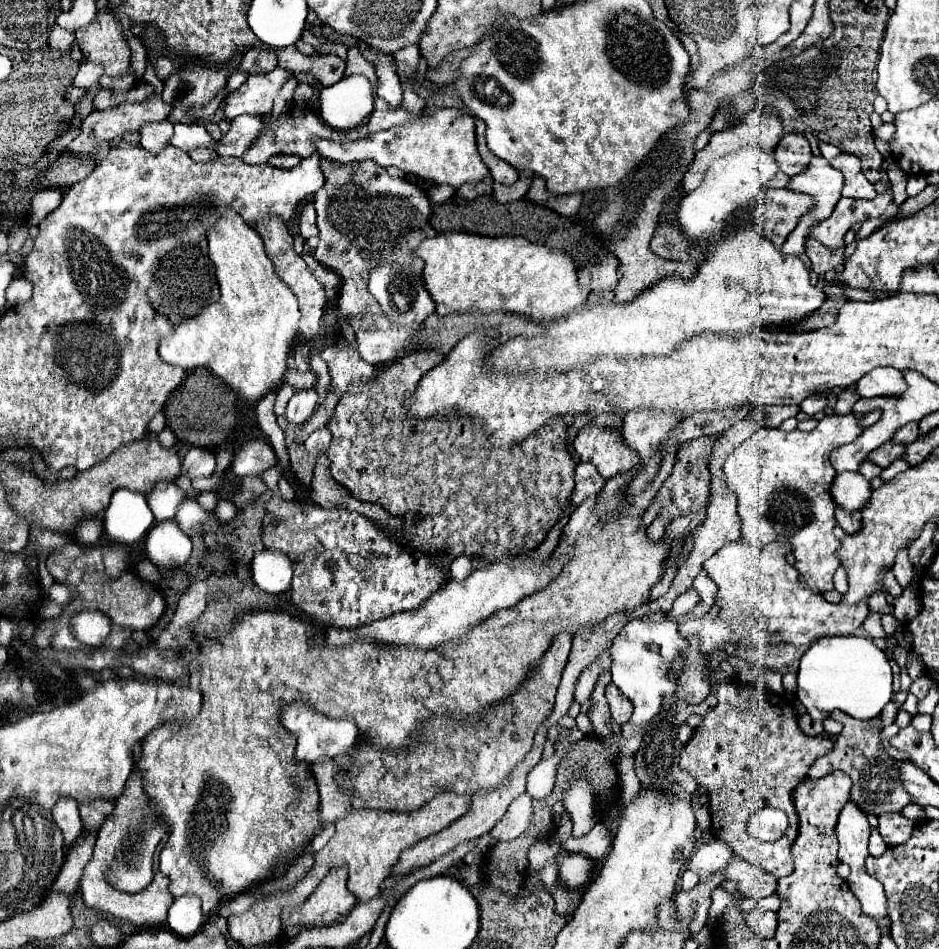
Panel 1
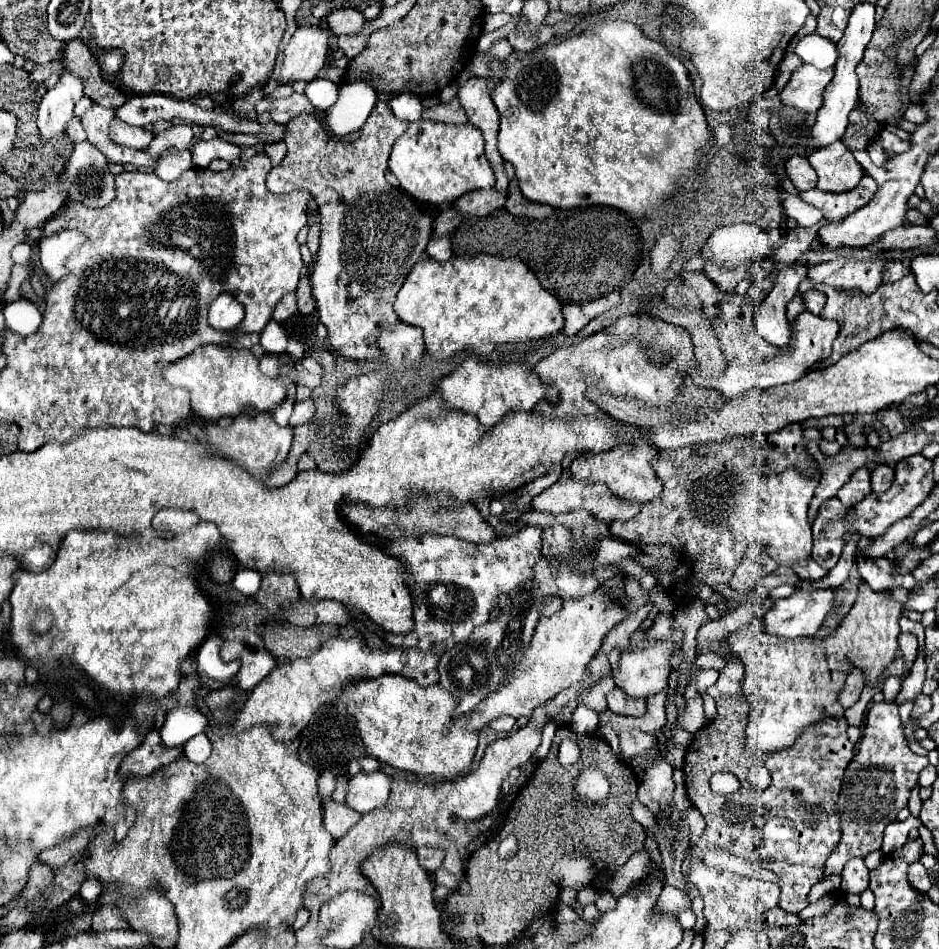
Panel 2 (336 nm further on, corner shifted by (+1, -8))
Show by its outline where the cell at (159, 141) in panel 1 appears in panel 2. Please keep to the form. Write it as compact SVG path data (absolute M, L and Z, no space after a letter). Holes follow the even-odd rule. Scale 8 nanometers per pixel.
M183 151L183 153L169 153L159 157L159 163L155 167L155 173L163 179L163 181L173 181L177 179L183 171L193 167L193 155L191 151Z

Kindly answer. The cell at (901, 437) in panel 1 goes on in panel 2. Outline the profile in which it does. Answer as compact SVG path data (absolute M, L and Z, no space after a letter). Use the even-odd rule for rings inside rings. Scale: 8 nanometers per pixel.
M879 465L873 473L871 473L871 491L875 495L879 493L885 493L889 487L891 487L891 481L893 481L893 469L889 469L887 465Z

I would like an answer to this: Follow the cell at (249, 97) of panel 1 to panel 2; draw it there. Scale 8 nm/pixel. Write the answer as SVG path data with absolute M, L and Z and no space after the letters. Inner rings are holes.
M309 25L299 27L289 45L285 47L285 61L281 67L279 83L287 81L313 81L321 67L325 65L329 53L329 37L333 35L331 29Z

